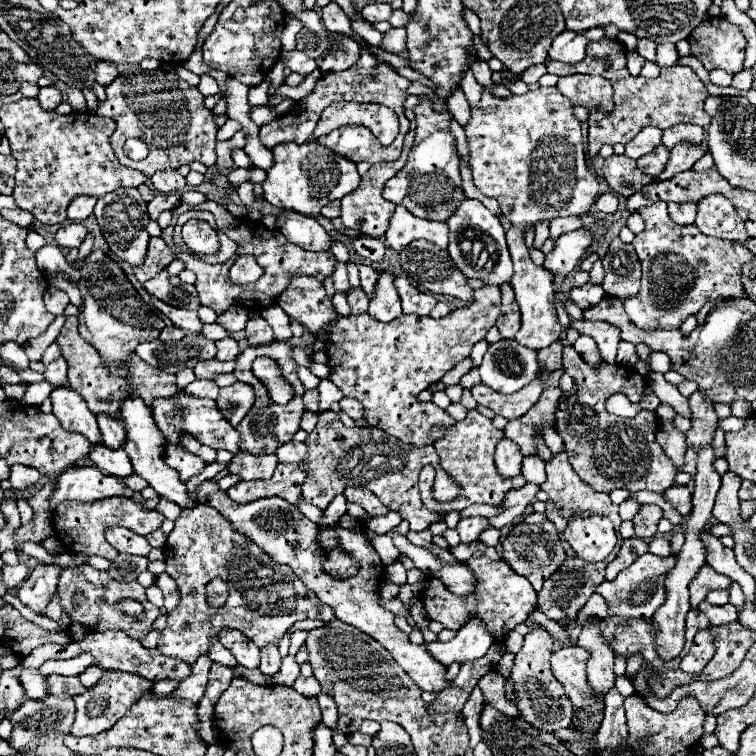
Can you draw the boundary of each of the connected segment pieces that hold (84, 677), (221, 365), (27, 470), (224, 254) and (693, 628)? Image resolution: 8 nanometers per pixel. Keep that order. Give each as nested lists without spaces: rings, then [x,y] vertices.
[[[89,666],[85,672],[81,672],[79,674],[79,680],[81,680],[81,684],[85,686],[85,688],[91,688],[99,678],[101,678],[101,674],[103,674],[103,670],[99,670],[99,666]]]
[[[217,358],[211,360],[203,360],[195,366],[195,376],[197,378],[215,378],[221,372],[233,372],[235,370],[235,362],[221,362]]]
[[[23,464],[11,466],[11,476],[9,476],[9,480],[11,480],[11,484],[13,484],[15,490],[25,490],[25,488],[37,484],[39,478],[41,478],[39,470],[35,470],[35,468],[31,468],[31,466],[23,466]]]
[[[217,230],[217,234],[219,234],[221,248],[219,248],[219,252],[213,254],[213,256],[203,256],[203,260],[205,260],[207,264],[223,264],[223,262],[227,262],[229,258],[233,258],[233,256],[237,254],[237,242],[233,242],[231,238],[227,238],[221,230]]]
[[[691,608],[689,614],[687,614],[687,640],[685,640],[685,648],[689,650],[691,646],[691,640],[693,640],[693,634],[701,628],[707,628],[707,616],[701,614],[697,608]]]

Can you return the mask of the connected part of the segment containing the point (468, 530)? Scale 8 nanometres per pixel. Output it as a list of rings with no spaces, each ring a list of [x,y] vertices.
[[[475,516],[475,518],[461,518],[459,524],[457,524],[457,532],[461,536],[461,542],[469,544],[469,542],[475,542],[479,540],[481,532],[485,528],[489,528],[491,522],[489,518],[483,518],[483,516]]]

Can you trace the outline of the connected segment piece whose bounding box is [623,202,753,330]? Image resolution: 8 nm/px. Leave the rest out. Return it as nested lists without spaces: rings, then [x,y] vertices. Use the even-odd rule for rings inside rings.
[[[655,202],[651,206],[643,206],[639,210],[641,218],[645,220],[645,230],[635,236],[633,248],[639,256],[639,262],[643,266],[643,278],[641,278],[641,290],[639,294],[623,300],[623,306],[629,314],[629,318],[641,326],[641,328],[679,328],[685,318],[697,314],[709,300],[717,300],[719,296],[723,298],[739,298],[745,296],[745,288],[741,284],[741,268],[745,262],[753,260],[753,252],[747,250],[741,244],[735,244],[731,240],[721,240],[721,238],[711,238],[699,232],[695,224],[681,226],[675,224],[669,214],[667,214],[667,204],[665,202]]]

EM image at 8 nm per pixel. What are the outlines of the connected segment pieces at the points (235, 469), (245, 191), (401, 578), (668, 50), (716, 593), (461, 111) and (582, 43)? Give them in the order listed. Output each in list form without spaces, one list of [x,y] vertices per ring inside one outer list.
[[[237,452],[233,460],[227,464],[229,474],[239,476],[241,480],[267,480],[273,476],[277,464],[277,456],[253,456],[249,452]]]
[[[243,182],[243,184],[237,188],[237,194],[239,194],[239,198],[241,198],[241,202],[243,202],[245,206],[253,204],[253,200],[255,200],[255,196],[253,196],[253,182]]]
[[[399,556],[393,564],[389,564],[385,570],[387,570],[389,580],[395,582],[397,586],[401,586],[401,584],[407,582],[407,568],[403,566],[403,558],[401,558],[401,556]]]
[[[659,44],[657,46],[657,66],[671,66],[679,60],[675,44]]]
[[[711,590],[705,598],[709,604],[715,604],[715,606],[723,606],[729,602],[729,592],[727,590]]]
[[[457,88],[457,90],[453,90],[453,94],[451,96],[447,96],[447,108],[449,108],[449,112],[453,114],[453,118],[459,122],[459,124],[465,124],[467,122],[467,116],[469,116],[469,102],[467,102],[467,98],[465,98],[465,94],[463,94],[463,90],[461,88]]]
[[[591,28],[583,34],[565,30],[553,40],[553,46],[549,48],[549,58],[565,62],[565,64],[577,64],[585,58],[587,44],[593,40],[601,40],[603,36],[605,36],[603,28]]]

